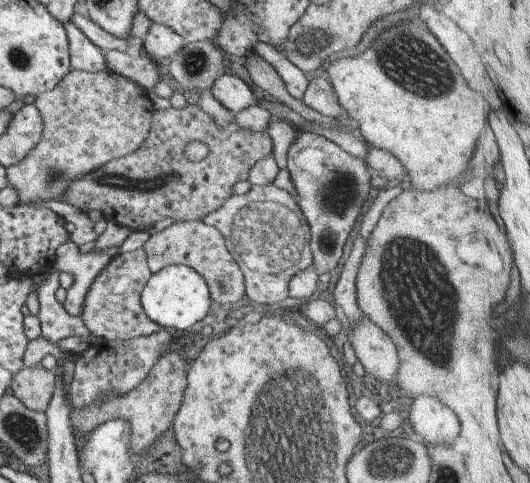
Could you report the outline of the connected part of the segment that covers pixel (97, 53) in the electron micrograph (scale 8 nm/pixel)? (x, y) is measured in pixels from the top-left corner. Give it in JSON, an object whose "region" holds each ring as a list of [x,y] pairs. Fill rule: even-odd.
{"region":[[[72,21],[63,25],[68,35],[72,69],[90,72],[107,70],[104,51],[92,44]]]}

